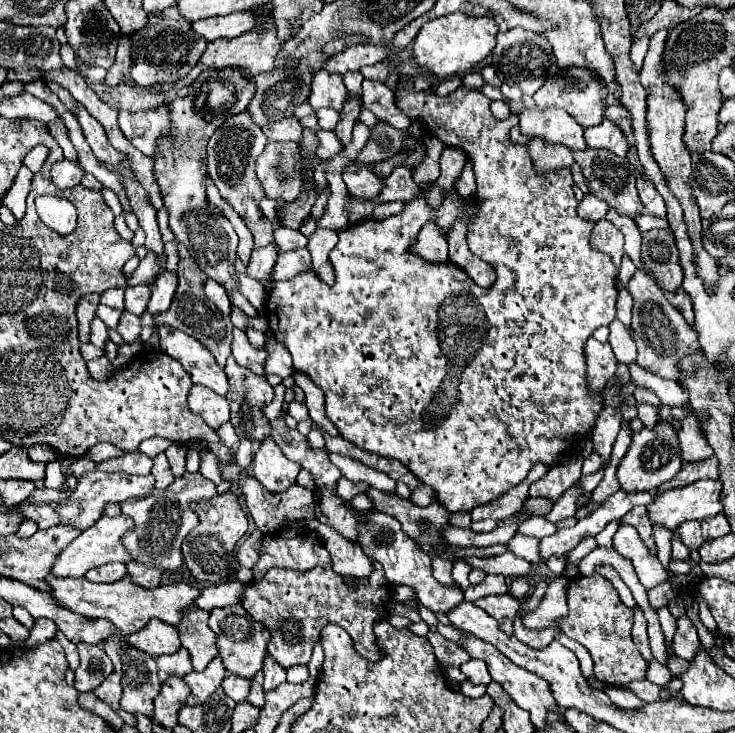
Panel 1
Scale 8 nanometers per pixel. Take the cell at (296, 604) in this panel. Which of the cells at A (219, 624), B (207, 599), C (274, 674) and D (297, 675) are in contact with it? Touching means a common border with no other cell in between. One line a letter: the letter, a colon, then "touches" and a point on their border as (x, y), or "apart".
A: touches (260, 623)
B: touches (243, 593)
C: touches (276, 661)
D: touches (296, 664)

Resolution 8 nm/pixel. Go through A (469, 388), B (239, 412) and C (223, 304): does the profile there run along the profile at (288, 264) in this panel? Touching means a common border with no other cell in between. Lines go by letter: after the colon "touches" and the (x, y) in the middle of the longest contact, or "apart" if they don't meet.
A: touches (294, 276)
B: apart
C: apart

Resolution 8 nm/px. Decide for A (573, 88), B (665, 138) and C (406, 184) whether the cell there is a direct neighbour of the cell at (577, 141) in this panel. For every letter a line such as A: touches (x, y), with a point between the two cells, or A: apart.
A: touches (566, 111)
B: apart
C: apart

